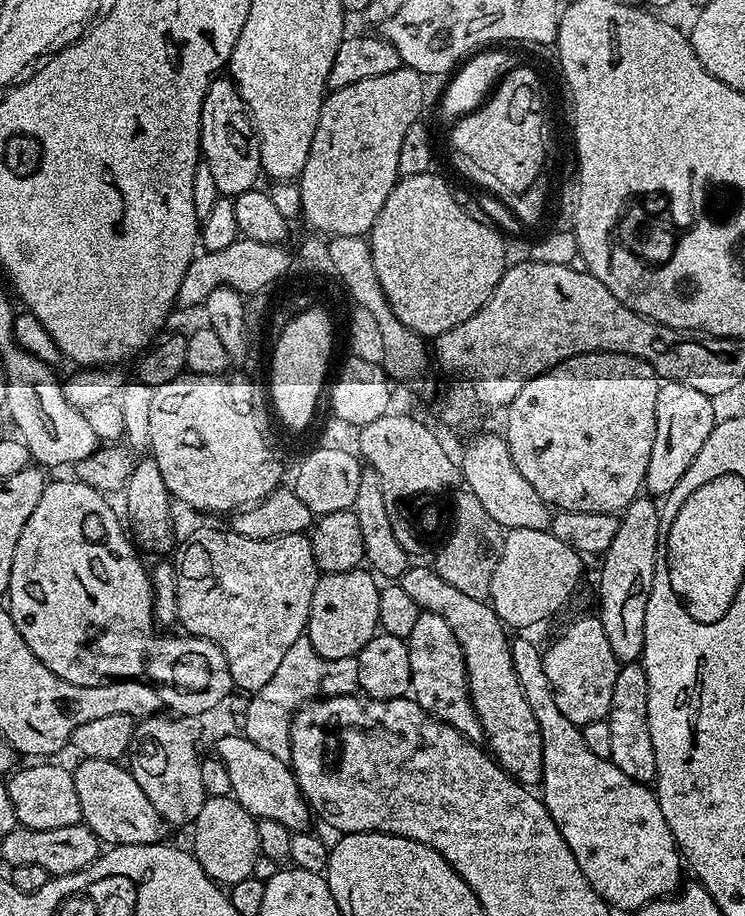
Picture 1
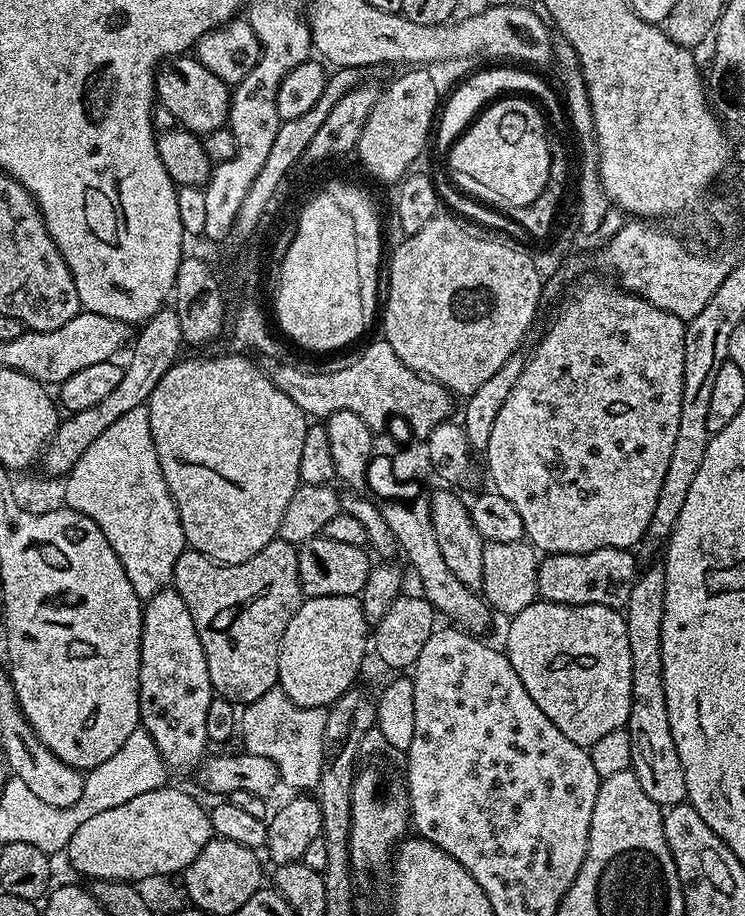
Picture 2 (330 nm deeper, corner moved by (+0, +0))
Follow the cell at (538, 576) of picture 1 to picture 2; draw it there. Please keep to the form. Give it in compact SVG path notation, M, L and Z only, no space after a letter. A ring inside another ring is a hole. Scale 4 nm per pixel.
M599 548L582 554L553 552L540 560L538 596L559 604L593 604L617 610L628 607L630 590L638 579L638 567L627 548Z

